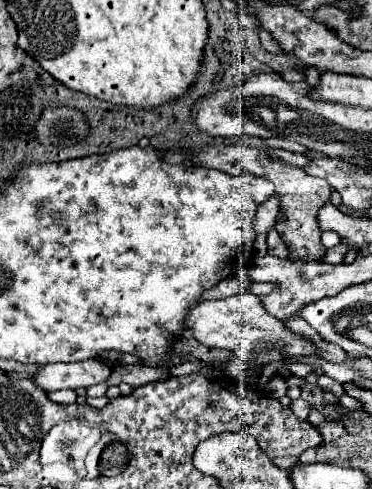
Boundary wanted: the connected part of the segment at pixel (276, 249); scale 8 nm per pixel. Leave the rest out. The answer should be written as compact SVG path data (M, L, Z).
M273 228L267 235L267 245L269 249L269 253L279 258L285 258L285 255L282 254L282 250L284 249L284 244L281 239L280 234Z

